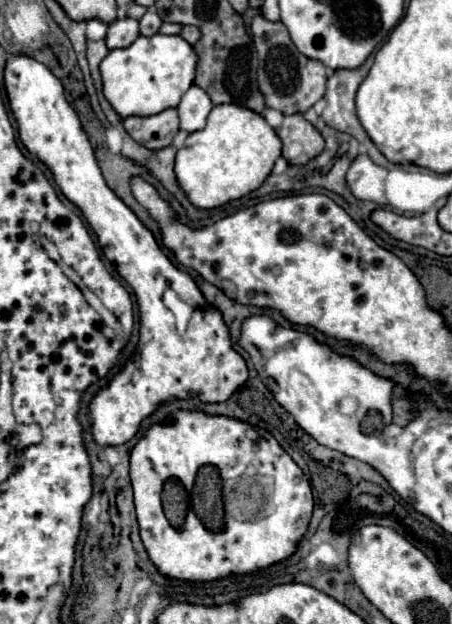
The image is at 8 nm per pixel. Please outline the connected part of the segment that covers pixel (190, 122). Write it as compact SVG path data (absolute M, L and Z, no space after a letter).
M193 84L183 94L183 98L181 98L179 106L177 106L181 128L187 130L187 132L203 130L205 128L205 120L207 120L211 108L213 108L213 102L207 96L207 92L203 88L199 88L199 86Z

